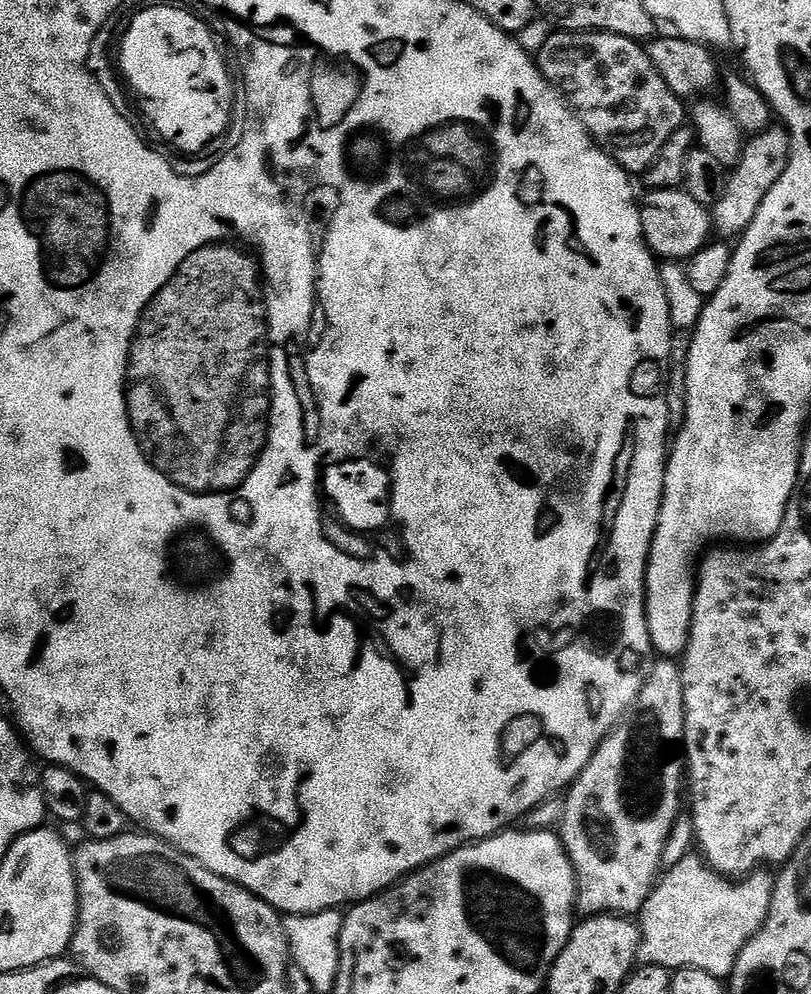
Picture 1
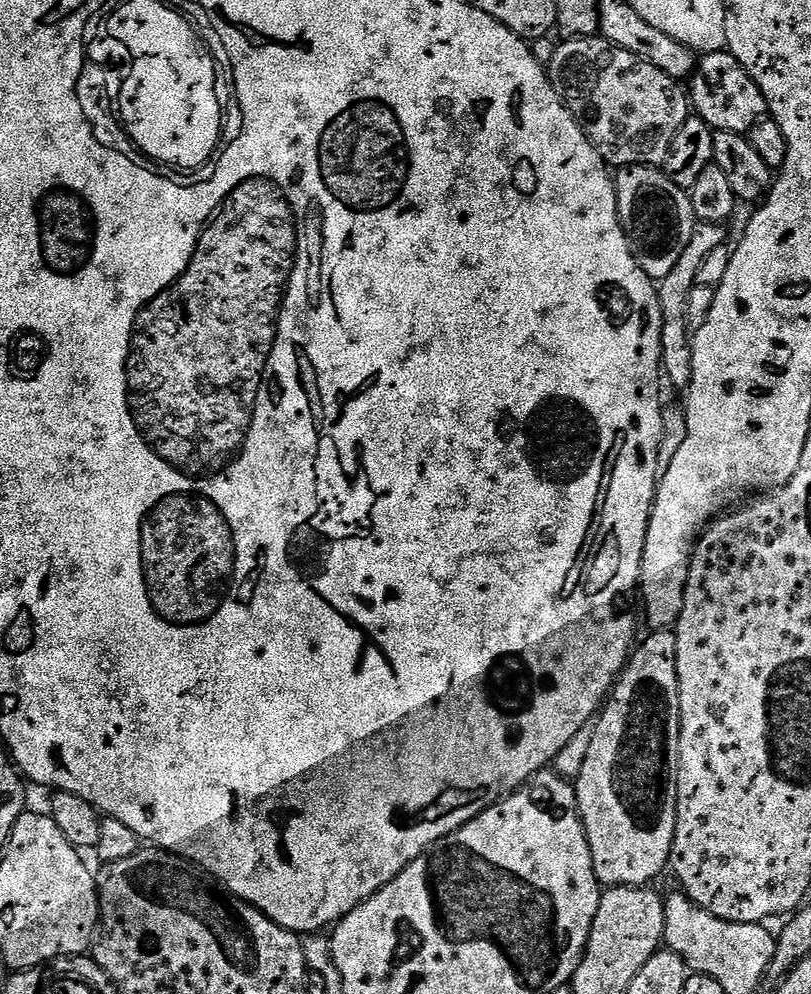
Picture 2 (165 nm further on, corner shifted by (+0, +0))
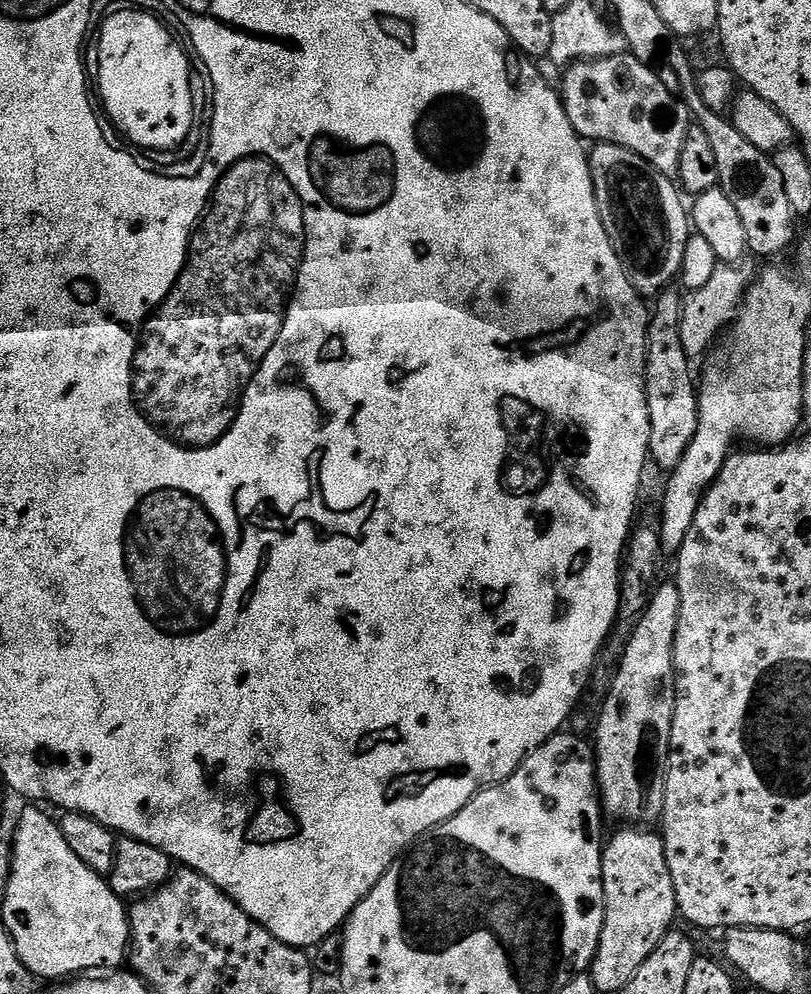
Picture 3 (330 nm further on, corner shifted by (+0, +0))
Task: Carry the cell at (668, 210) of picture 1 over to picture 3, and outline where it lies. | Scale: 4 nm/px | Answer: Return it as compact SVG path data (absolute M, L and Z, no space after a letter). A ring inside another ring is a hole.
M593 143L588 152L588 165L602 226L606 226L606 234L630 282L641 297L655 297L671 285L668 284L671 280L675 281L679 277L682 254L686 254L686 242L690 235L690 212L681 189L669 177L663 176L654 166L650 166L650 162L634 154L634 150L626 150L617 144Z

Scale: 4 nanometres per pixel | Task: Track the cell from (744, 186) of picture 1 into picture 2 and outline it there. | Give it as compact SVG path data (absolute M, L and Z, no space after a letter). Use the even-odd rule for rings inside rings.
M698 222L694 226L694 234L690 234L690 242L686 242L686 250L682 250L682 258L678 258L674 270L659 281L660 305L662 306L662 354L660 363L663 375L680 390L687 389L692 383L692 338L693 333L688 326L688 303L693 288L697 287L698 270L702 270L702 262L706 262L711 252L725 247L724 224L705 224Z

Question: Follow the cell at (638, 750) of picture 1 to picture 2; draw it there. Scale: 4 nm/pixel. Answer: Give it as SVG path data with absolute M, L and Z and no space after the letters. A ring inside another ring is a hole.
M652 630L644 641L635 645L629 655L623 672L620 673L598 719L595 721L594 738L587 751L582 770L574 780L576 805L580 811L580 820L584 824L584 833L590 846L594 874L601 885L608 888L642 888L651 885L652 879L660 871L669 867L672 859L672 843L676 829L676 803L678 802L678 742L680 741L680 703L678 702L678 674L676 673L676 633L672 630Z

